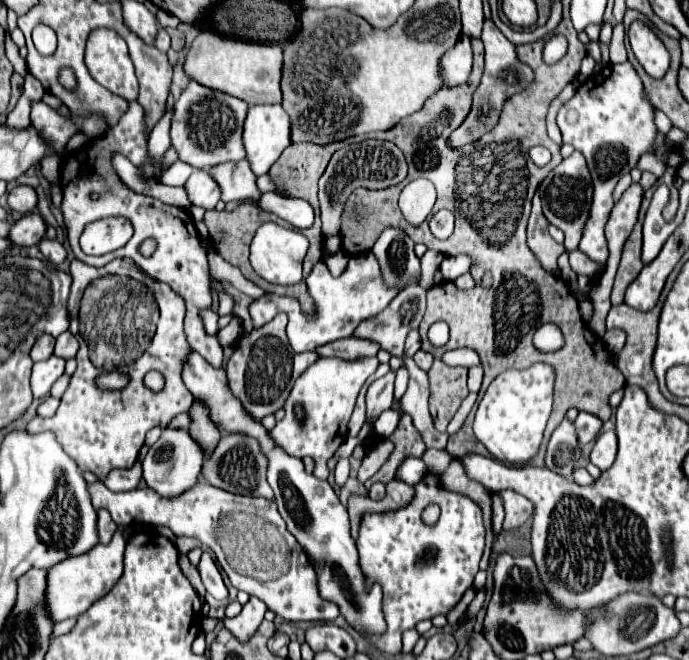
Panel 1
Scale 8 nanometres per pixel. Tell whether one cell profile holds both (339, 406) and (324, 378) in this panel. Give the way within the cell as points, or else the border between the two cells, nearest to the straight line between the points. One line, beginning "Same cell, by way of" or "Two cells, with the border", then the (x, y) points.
Same cell, by way of (330, 392)

